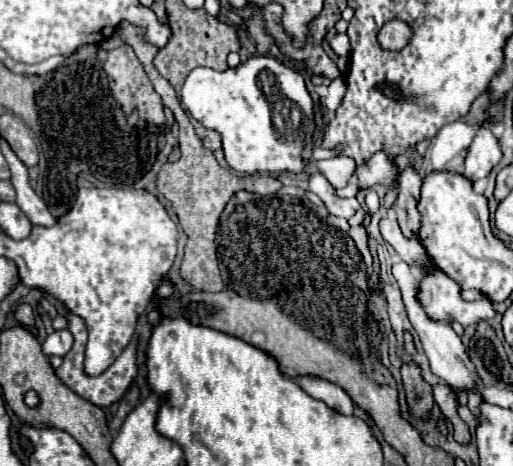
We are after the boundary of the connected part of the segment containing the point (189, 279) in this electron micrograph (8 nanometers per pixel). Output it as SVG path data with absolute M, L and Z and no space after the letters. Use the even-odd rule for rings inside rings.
M122 21L118 25L116 33L124 43L128 43L134 49L138 61L148 71L148 77L154 85L154 91L162 97L164 105L170 107L170 111L174 113L174 117L180 125L180 137L178 139L180 139L182 157L176 163L166 163L158 171L158 177L156 177L156 189L160 193L164 193L164 197L172 203L174 213L178 215L178 221L180 221L184 233L188 235L188 243L186 243L186 249L184 249L184 259L182 259L182 265L180 265L180 275L196 291L218 291L218 265L216 265L216 243L214 243L214 239L216 239L216 229L218 229L218 223L220 223L220 215L222 215L228 199L238 191L264 191L264 195L276 193L282 185L276 177L266 177L266 175L264 177L262 175L238 177L238 175L232 175L228 169L220 167L214 153L210 149L206 149L202 145L202 141L196 137L194 127L192 127L188 115L184 113L184 109L182 109L182 105L176 97L174 87L154 69L152 59L158 53L158 49L154 45L144 43L144 29L134 27L128 21ZM226 179L232 179L232 181L226 181Z

